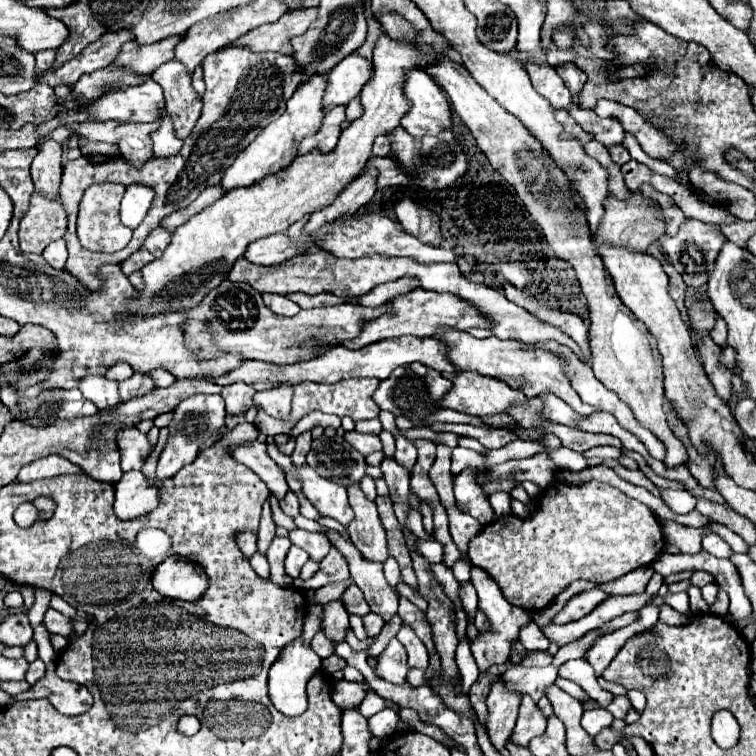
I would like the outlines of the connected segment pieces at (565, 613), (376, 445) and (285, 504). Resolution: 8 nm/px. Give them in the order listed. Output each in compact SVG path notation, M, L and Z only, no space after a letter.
M588 590L584 594L574 596L554 618L554 624L568 624L574 620L584 618L586 614L590 614L598 604L602 604L606 600L606 594L602 590Z
M346 432L344 438L352 448L356 448L360 454L372 454L376 450L382 450L382 442L376 434L360 434L360 432Z
M286 494L282 500L280 500L280 508L290 516L290 518L296 518L298 516L298 498L296 498L296 494Z

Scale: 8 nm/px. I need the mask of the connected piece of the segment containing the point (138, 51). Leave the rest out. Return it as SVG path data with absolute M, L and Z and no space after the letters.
M168 38L168 40L162 40L162 42L156 42L156 44L134 44L134 42L126 42L118 54L118 58L112 62L114 66L120 64L120 66L126 66L126 68L132 68L136 72L142 72L142 74L150 74L154 72L158 66L162 66L164 62L172 60L174 56L174 48L178 42L182 42L182 38Z

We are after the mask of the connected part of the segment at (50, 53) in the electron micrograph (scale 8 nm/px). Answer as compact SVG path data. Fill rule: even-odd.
M46 50L46 52L38 52L38 54L36 54L36 68L38 68L38 74L46 72L46 70L48 70L50 66L52 66L54 58L56 58L56 52L54 52L54 50Z

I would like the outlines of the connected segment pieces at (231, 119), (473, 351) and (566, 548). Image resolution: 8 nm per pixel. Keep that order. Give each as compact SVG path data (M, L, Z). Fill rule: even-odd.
M226 46L218 52L208 54L202 62L202 68L204 68L204 80L206 80L206 92L202 96L204 110L194 132L188 136L188 140L184 140L184 146L178 156L152 158L148 160L148 164L144 164L142 170L134 170L124 158L108 158L104 162L92 162L90 158L82 156L66 164L62 172L60 200L68 214L68 232L64 240L68 244L70 256L66 260L64 270L72 274L74 278L78 278L78 282L84 284L84 288L88 288L90 292L96 292L102 286L102 280L98 278L98 270L104 264L122 264L132 252L142 248L146 236L160 224L164 216L194 202L204 188L220 184L224 172L232 166L232 160L236 160L236 156L244 152L244 148L248 148L248 144L272 120L276 120L276 116L284 112L288 98L292 96L296 86L302 82L302 72L292 56L284 56L278 52L252 52L240 46ZM96 182L122 182L122 184L150 182L150 186L156 192L152 206L146 218L134 230L130 244L116 254L90 252L82 248L78 242L78 206L80 206L84 190Z
M448 328L448 330L440 332L436 338L446 340L448 358L460 370L470 370L470 372L478 372L488 378L496 378L496 380L508 384L512 390L522 392L528 398L538 396L540 392L548 390L548 392L556 394L560 400L564 400L574 412L578 412L582 416L598 412L598 408L592 408L580 400L580 396L576 394L576 390L570 384L570 376L566 374L564 362L558 356L554 356L542 348L534 348L520 340L500 340L496 336L478 340L478 338L468 336L466 332L456 332L456 328Z
M596 480L580 486L554 482L554 486L540 498L538 512L528 518L506 516L494 520L470 542L468 554L474 566L486 570L496 580L510 604L516 604L532 614L548 608L548 604L552 604L554 598L574 580L604 582L632 572L632 552L636 552L636 568L644 566L644 536L664 536L660 522L646 504L632 500L624 492Z

